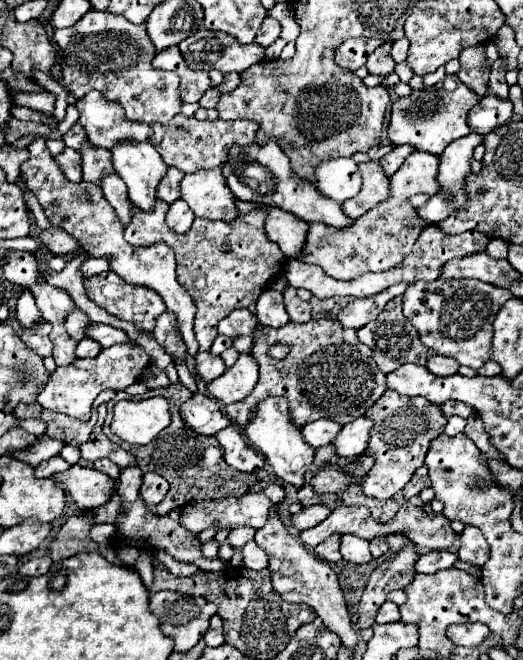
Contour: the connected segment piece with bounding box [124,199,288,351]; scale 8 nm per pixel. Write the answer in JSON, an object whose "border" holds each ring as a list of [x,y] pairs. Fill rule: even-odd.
{"border":[[[160,199],[156,201],[152,213],[144,213],[134,207],[134,217],[124,231],[124,239],[138,247],[140,241],[166,241],[166,245],[172,247],[178,261],[178,281],[186,291],[190,291],[198,307],[194,333],[200,343],[200,351],[208,351],[218,335],[218,321],[228,317],[234,309],[244,309],[256,303],[270,279],[284,275],[288,257],[264,235],[264,211],[242,213],[236,223],[220,223],[196,217],[190,231],[178,235],[164,223],[168,207],[170,205]]]}

